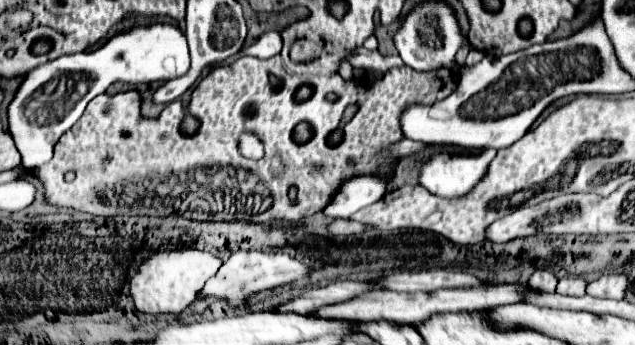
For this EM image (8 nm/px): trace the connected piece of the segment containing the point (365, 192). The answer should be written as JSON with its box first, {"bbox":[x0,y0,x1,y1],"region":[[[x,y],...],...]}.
{"bbox":[324,177,386,219],"region":[[[370,177],[350,179],[338,189],[332,203],[324,209],[324,215],[332,219],[336,217],[350,219],[358,209],[382,199],[384,193],[386,193],[386,183],[382,183],[382,179],[370,179]]]}

